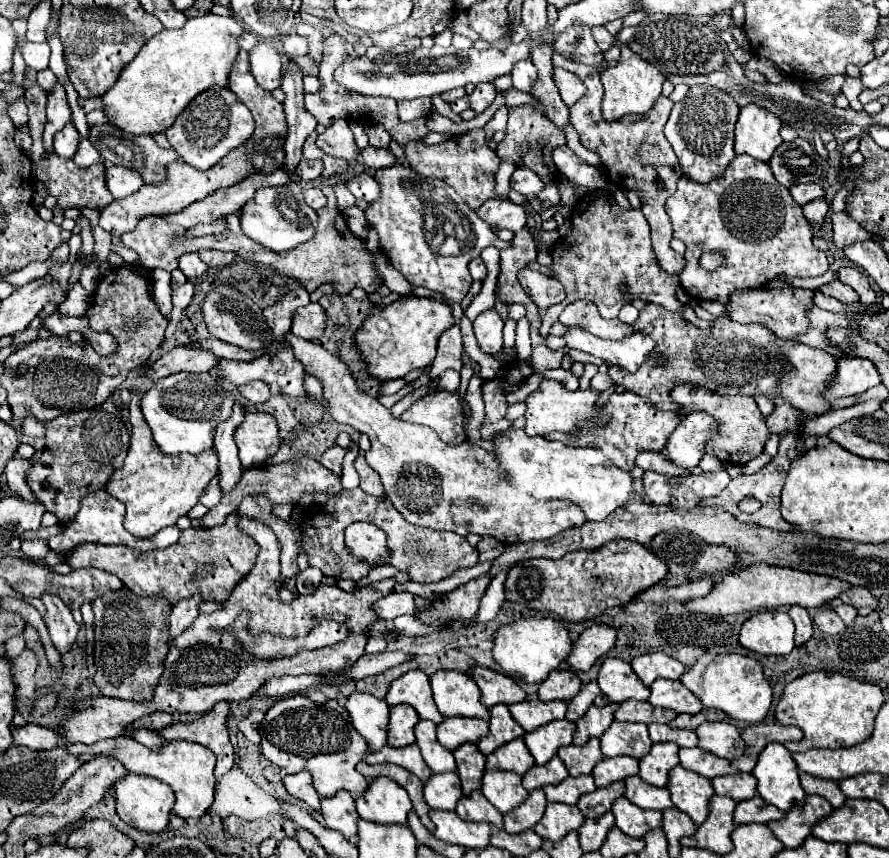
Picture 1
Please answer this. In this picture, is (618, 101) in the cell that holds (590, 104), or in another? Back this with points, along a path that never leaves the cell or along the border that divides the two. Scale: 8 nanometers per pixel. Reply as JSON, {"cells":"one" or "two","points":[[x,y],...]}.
{"cells":"two","points":[[601,76],[602,84],[604,85],[604,98],[601,109],[605,121],[615,122],[627,116],[642,116]]}

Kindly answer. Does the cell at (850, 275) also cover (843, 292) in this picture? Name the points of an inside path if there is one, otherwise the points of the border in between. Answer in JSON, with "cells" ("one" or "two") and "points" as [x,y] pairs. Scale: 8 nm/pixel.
{"cells":"two","points":[[838,279],[840,282],[844,282],[844,284],[848,284],[848,286],[852,286],[852,288],[856,290],[859,296],[859,301]]}

